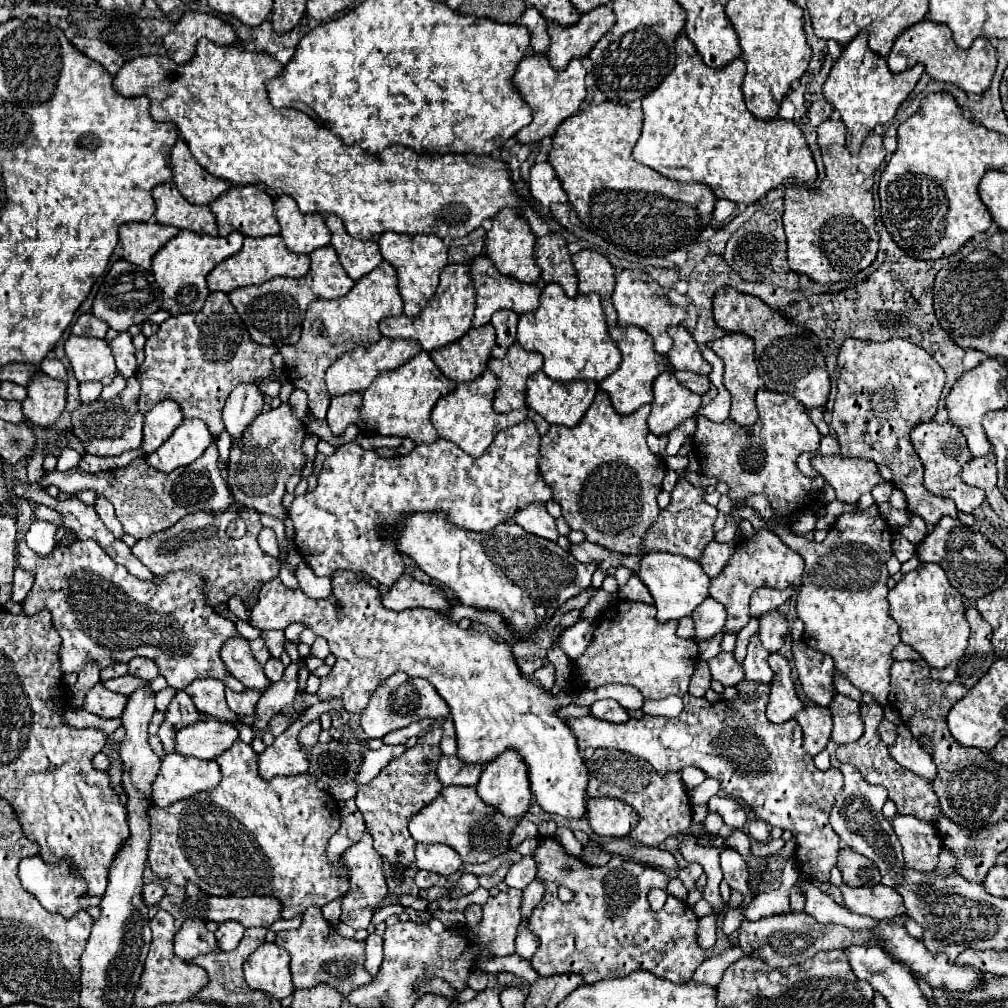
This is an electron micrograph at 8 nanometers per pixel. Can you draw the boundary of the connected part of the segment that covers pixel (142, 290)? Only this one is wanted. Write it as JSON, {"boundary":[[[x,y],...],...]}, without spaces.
{"boundary":[[[118,259],[106,273],[106,277],[96,293],[96,299],[92,305],[92,315],[102,319],[116,331],[128,331],[128,327],[132,327],[132,325],[142,325],[158,309],[160,309],[160,289],[156,287],[152,273],[140,271],[138,267],[132,267],[128,261]]]}

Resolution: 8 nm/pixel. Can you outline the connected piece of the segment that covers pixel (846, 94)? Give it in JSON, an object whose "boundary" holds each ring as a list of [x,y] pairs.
{"boundary":[[[862,31],[844,47],[840,59],[830,69],[830,75],[822,87],[822,95],[840,113],[840,119],[846,125],[846,147],[850,153],[856,153],[860,149],[868,131],[872,131],[876,125],[888,123],[896,115],[900,103],[910,95],[922,71],[924,67],[918,63],[908,71],[892,73],[886,67],[886,61],[880,55],[872,53],[868,47],[868,33]]]}

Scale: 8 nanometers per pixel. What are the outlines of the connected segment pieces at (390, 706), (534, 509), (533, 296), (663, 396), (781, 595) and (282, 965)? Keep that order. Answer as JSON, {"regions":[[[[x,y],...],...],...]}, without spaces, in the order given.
{"regions":[[[[394,673],[372,693],[366,709],[360,713],[360,727],[370,739],[382,739],[386,733],[408,727],[410,723],[424,717],[446,719],[448,713],[448,705],[444,703],[444,699],[440,699],[438,691],[428,681],[420,677],[408,677],[406,673]]],[[[530,503],[530,505],[522,507],[522,509],[518,509],[516,515],[512,517],[512,521],[518,523],[520,527],[524,527],[526,531],[530,531],[532,535],[544,537],[548,541],[558,539],[554,517],[544,509],[542,503]]],[[[474,257],[468,261],[470,265],[470,275],[474,279],[474,287],[476,287],[476,311],[474,311],[474,319],[472,319],[472,327],[482,327],[486,323],[490,323],[490,317],[494,311],[498,309],[512,309],[518,315],[524,315],[528,311],[536,311],[538,303],[540,303],[540,293],[542,289],[538,285],[530,285],[530,283],[520,283],[516,279],[508,279],[506,275],[500,275],[494,267],[494,263],[486,257]]],[[[666,371],[654,381],[654,401],[648,427],[654,435],[668,435],[684,419],[696,415],[700,405],[702,395],[690,391]]],[[[796,587],[778,591],[778,589],[760,589],[754,591],[752,599],[750,599],[750,615],[760,619],[764,613],[778,609],[780,605],[784,605],[792,595],[796,593]]],[[[276,943],[260,945],[244,963],[244,979],[248,987],[264,991],[276,999],[294,993],[290,977],[290,955]]]]}

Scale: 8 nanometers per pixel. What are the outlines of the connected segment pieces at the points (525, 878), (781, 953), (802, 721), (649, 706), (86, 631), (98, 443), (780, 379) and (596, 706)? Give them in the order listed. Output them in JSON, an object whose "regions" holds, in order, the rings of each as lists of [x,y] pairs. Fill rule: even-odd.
{"regions":[[[[528,855],[510,867],[510,871],[504,877],[504,883],[508,887],[516,887],[522,891],[528,883],[534,881],[534,877],[536,877],[536,865],[534,865],[534,859]]],[[[786,913],[786,915],[770,915],[758,921],[742,921],[738,929],[738,945],[748,957],[762,959],[772,969],[784,969],[790,965],[800,965],[816,951],[844,949],[844,943],[868,943],[874,945],[872,939],[864,939],[864,935],[856,935],[856,931],[848,931],[840,925],[820,925],[808,913]]],[[[804,707],[800,713],[794,715],[794,719],[804,731],[804,751],[808,755],[816,755],[826,749],[826,743],[830,741],[832,733],[832,715],[828,707]]],[[[666,697],[662,701],[646,701],[642,711],[646,715],[666,715],[674,717],[676,713],[682,711],[682,699],[680,697]]],[[[24,539],[18,541],[18,563],[26,571],[34,571],[36,581],[24,599],[24,611],[34,615],[40,609],[50,609],[52,623],[62,637],[60,661],[64,673],[78,673],[88,659],[96,659],[100,667],[110,667],[114,663],[130,663],[134,657],[152,659],[160,675],[174,689],[186,689],[196,679],[220,679],[232,691],[244,691],[246,687],[228,671],[220,659],[220,647],[224,639],[238,635],[234,623],[228,617],[222,617],[212,611],[204,593],[204,579],[194,571],[170,571],[156,577],[154,581],[142,581],[134,575],[128,575],[122,565],[114,563],[106,551],[94,541],[74,541],[70,545],[56,545],[46,557],[34,553]]],[[[130,377],[126,389],[114,399],[82,403],[72,411],[72,433],[80,439],[86,453],[100,455],[100,457],[122,455],[124,451],[140,447],[144,415],[138,411],[138,391],[140,391],[138,379]]],[[[724,287],[714,295],[714,321],[724,331],[740,331],[754,339],[758,375],[764,379],[766,389],[788,393],[804,407],[824,407],[830,393],[830,377],[826,371],[824,355],[814,333],[794,325],[790,319],[770,309],[766,303],[752,295],[742,295],[732,287]]],[[[602,699],[602,701],[596,701],[592,703],[592,715],[598,717],[598,719],[604,719],[604,721],[610,721],[610,723],[626,723],[630,719],[628,711],[620,707],[620,703],[612,701],[612,699]],[[614,719],[622,719],[622,721],[614,721]]]]}

